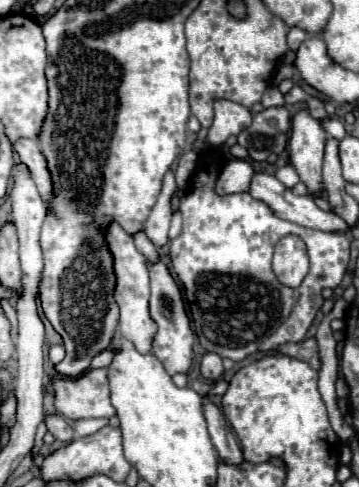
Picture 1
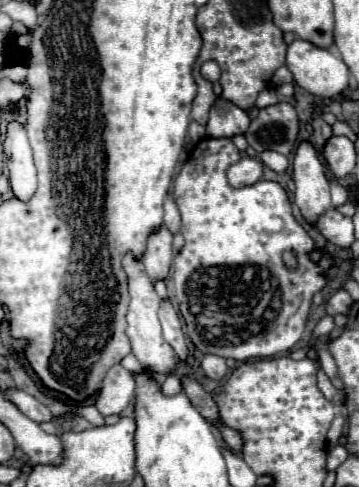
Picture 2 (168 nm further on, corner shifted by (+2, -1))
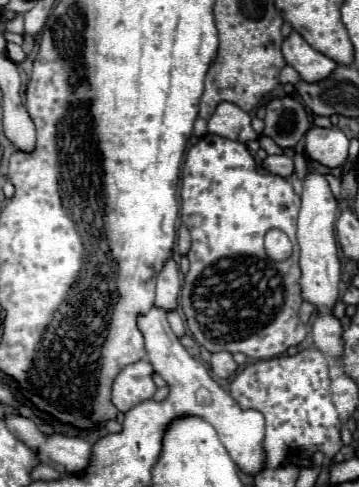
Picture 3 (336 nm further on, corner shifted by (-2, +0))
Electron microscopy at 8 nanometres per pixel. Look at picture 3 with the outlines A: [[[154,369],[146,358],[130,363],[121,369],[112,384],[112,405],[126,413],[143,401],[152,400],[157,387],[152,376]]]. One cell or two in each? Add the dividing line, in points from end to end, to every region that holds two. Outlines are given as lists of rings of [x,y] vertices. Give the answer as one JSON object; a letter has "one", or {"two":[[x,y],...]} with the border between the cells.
{"A":"one"}

